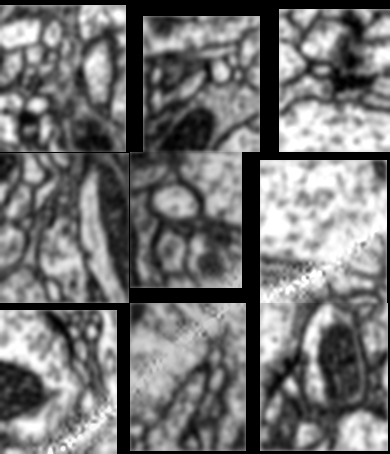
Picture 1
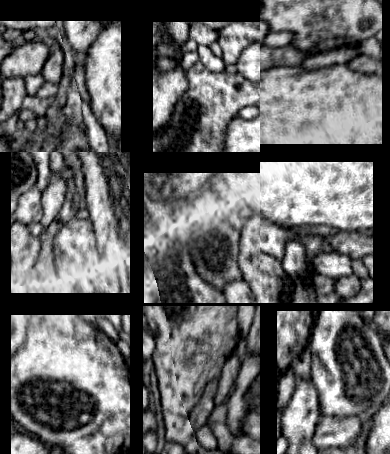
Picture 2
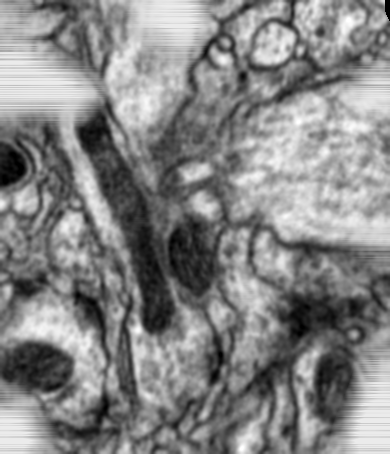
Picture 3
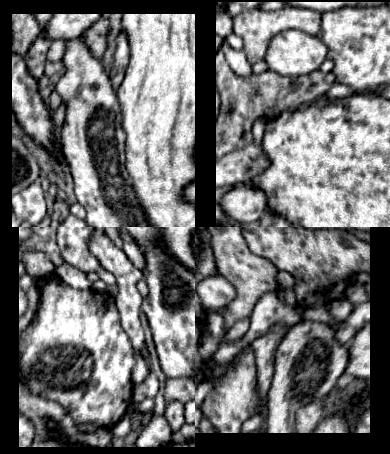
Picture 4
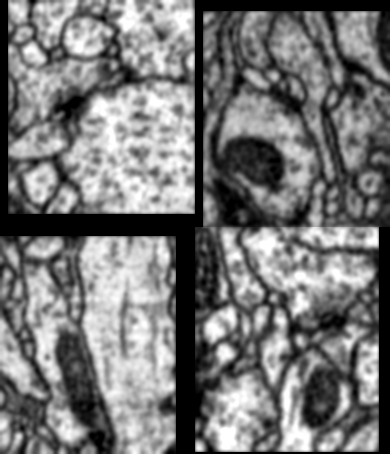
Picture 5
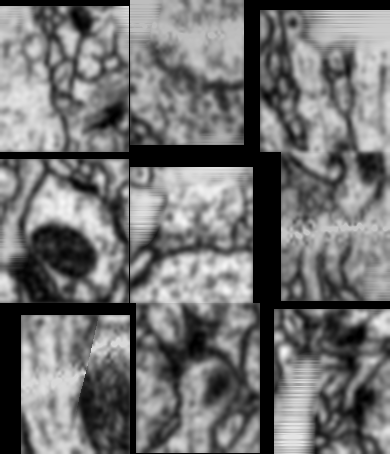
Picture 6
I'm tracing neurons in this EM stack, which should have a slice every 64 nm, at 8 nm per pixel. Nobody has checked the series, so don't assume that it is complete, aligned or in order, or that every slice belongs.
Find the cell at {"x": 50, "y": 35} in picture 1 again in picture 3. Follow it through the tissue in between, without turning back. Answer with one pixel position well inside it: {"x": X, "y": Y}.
{"x": 66, "y": 39}

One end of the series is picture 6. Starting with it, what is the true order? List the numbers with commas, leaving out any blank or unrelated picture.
6, 5, 4, 3, 2, 1

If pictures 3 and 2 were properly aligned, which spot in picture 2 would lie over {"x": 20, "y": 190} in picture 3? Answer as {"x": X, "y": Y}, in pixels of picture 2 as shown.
{"x": 23, "y": 194}

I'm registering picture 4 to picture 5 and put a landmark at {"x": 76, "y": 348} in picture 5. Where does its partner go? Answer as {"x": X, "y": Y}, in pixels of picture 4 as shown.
{"x": 108, "y": 127}

